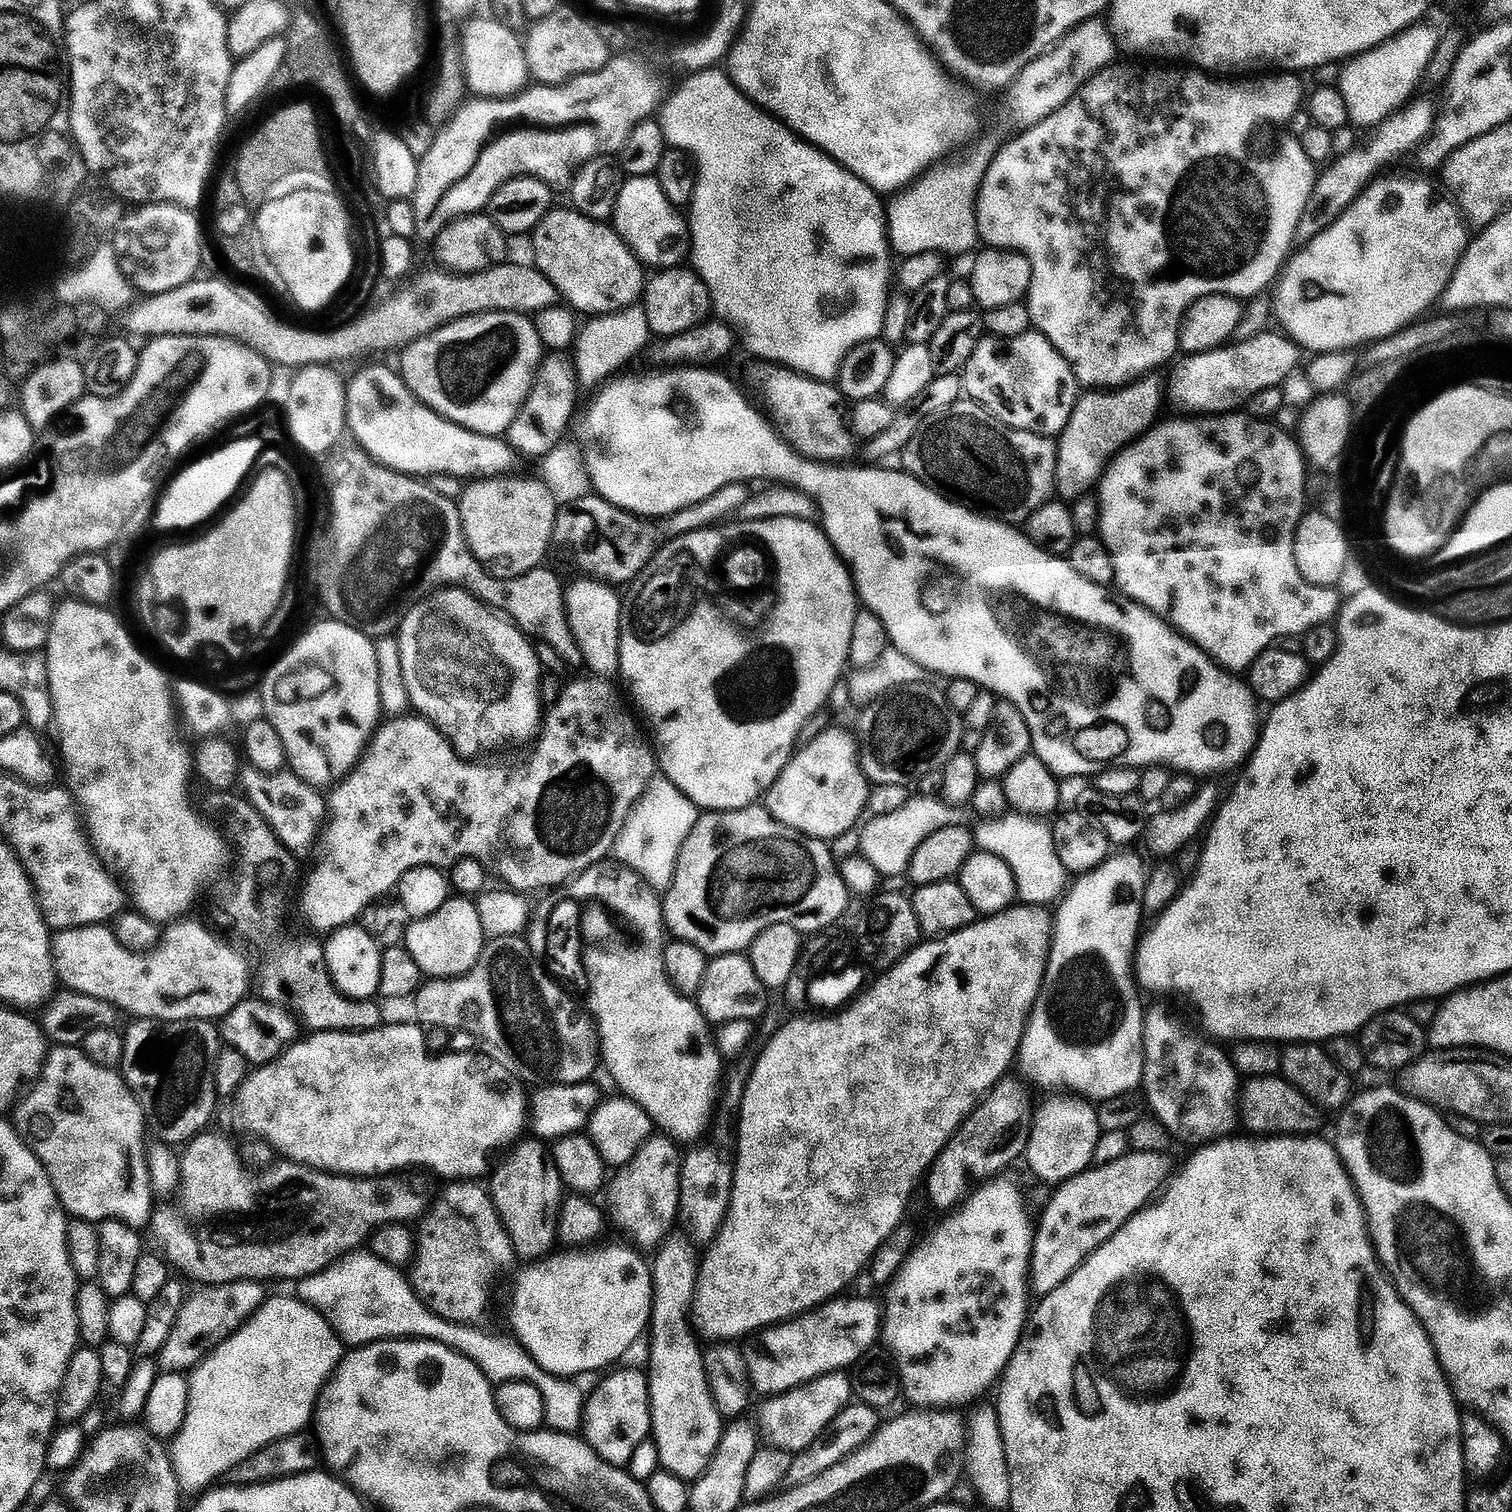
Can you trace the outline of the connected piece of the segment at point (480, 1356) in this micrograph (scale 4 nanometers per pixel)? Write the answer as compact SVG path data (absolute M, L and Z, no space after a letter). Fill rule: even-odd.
M349 1254L330 1265L324 1272L306 1277L298 1284L299 1299L311 1308L318 1309L331 1322L341 1340L352 1346L393 1338L436 1340L477 1364L493 1385L509 1384L515 1380L525 1380L526 1383L533 1384L544 1399L544 1418L551 1431L569 1434L581 1431L586 1392L576 1385L579 1383L575 1379L556 1376L545 1370L524 1349L523 1344L511 1335L487 1336L486 1333L479 1332L479 1327L452 1324L443 1320L417 1296L399 1267L392 1267L373 1254L360 1255L362 1254Z

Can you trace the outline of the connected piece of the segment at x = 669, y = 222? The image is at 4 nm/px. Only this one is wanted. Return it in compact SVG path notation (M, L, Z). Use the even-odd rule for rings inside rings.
M655 175L634 176L625 179L620 186L614 227L616 233L623 238L629 250L637 256L642 249L646 252L654 250L658 254L666 256L687 257L690 252L690 228L680 217L681 209L671 204L662 190L662 186L656 181Z

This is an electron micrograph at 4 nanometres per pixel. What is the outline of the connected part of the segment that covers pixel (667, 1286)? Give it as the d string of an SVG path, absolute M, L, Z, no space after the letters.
M673 1234L660 1245L655 1253L656 1264L654 1260L651 1265L652 1372L648 1376L648 1397L652 1403L652 1436L663 1471L685 1482L699 1480L710 1467L726 1427L726 1420L712 1396L701 1341L690 1327L696 1281L700 1278L701 1261L698 1256L696 1260L696 1252L697 1247L687 1235Z

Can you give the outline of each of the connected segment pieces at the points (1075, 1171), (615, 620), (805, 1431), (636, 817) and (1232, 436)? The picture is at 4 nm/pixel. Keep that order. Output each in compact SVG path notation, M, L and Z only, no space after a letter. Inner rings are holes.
M1060 1094L1037 1111L1026 1147L1031 1170L1044 1182L1060 1186L1093 1165L1104 1131L1097 1107L1080 1096Z
M596 578L580 580L566 592L568 601L568 621L572 627L572 639L579 659L596 678L612 678L620 671L620 617L622 596L615 587Z
M843 1371L828 1373L786 1393L765 1399L760 1408L760 1426L758 1424L763 1443L789 1454L807 1452L825 1435L845 1404L853 1399L854 1386L847 1376Z
M679 794L671 795L668 797L649 795L641 799L620 829L620 839L616 841L614 849L614 856L624 863L621 865L625 869L637 872L651 888L656 884L667 884L668 887L672 887L682 846L702 815L701 809L697 808L693 800L687 800L685 796Z
M1247 414L1196 418L1191 422L1193 424L1162 425L1161 423L1153 427L1119 453L1104 469L1104 474L1098 481L1098 536L1112 555L1116 571L1115 587L1120 587L1128 595L1125 597L1131 603L1139 604L1141 608L1148 608L1158 617L1170 617L1170 623L1177 632L1187 636L1192 643L1207 652L1217 664L1228 670L1236 670L1244 660L1244 639L1252 640L1257 636L1260 640L1268 640L1264 642L1276 642L1279 641L1276 640L1279 636L1298 634L1300 636L1320 624L1329 623L1337 615L1338 604L1332 601L1332 592L1328 586L1317 586L1300 573L1294 558L1290 524L1288 528L1288 512L1305 511L1303 508L1306 457L1299 443L1275 423L1252 419Z

